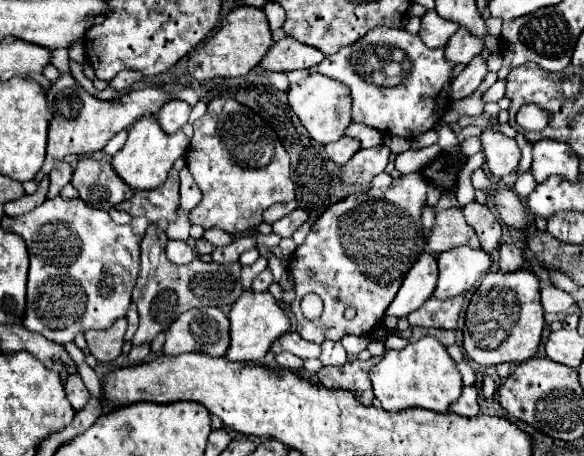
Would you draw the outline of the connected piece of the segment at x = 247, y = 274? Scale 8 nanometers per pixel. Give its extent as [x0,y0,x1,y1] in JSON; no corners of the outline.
[242,258,268,290]

